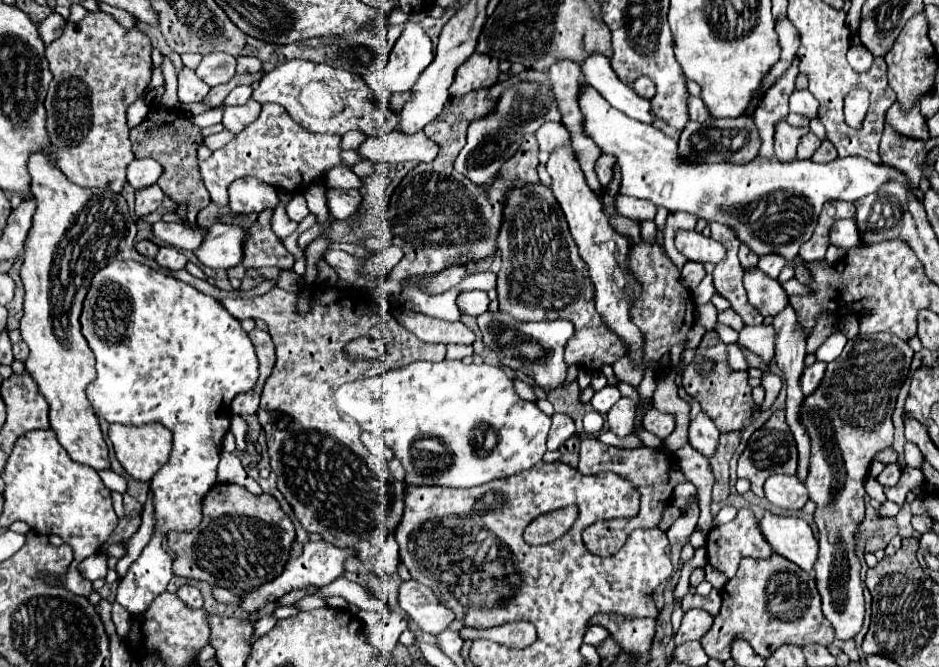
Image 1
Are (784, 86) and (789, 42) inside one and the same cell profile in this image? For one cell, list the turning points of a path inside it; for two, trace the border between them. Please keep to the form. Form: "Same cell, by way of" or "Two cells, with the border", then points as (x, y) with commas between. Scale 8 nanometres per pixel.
Two cells, with the border (763, 91), (770, 88), (784, 74), (797, 55)

